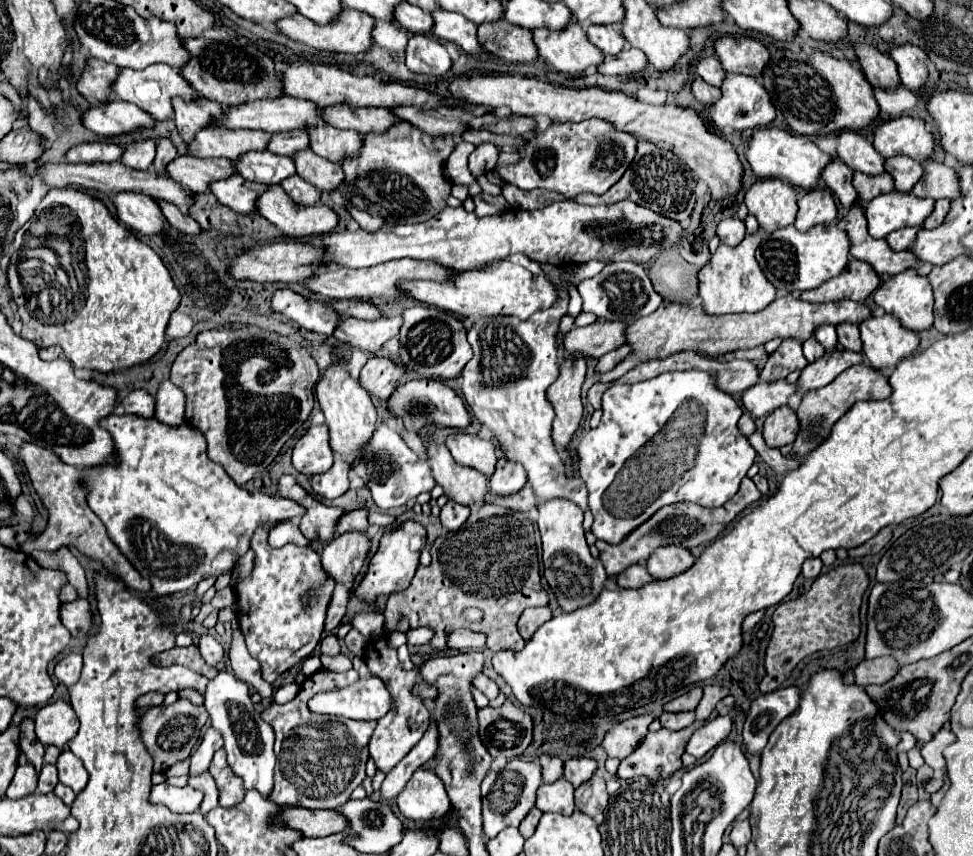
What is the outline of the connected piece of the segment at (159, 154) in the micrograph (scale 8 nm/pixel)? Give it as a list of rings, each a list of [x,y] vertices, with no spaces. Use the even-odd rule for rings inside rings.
[[[160,139],[158,141],[158,145],[156,145],[156,159],[154,159],[154,169],[160,173],[160,175],[166,175],[164,173],[164,167],[166,167],[166,163],[168,161],[172,161],[174,157],[176,157],[178,153],[176,153],[176,147],[174,147],[174,143],[170,141],[170,139]]]

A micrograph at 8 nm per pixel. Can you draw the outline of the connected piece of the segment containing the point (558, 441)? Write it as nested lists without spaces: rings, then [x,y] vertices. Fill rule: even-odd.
[[[574,353],[560,363],[560,375],[548,387],[546,397],[556,411],[552,439],[558,451],[564,451],[564,447],[570,443],[574,431],[580,425],[584,411],[580,401],[580,389],[584,377],[586,377],[586,359],[580,357],[580,353]]]

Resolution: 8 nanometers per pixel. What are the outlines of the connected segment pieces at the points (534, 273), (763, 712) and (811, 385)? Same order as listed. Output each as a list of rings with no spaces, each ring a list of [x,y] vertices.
[[[512,255],[502,261],[488,263],[482,269],[456,271],[448,281],[402,281],[398,291],[406,297],[450,311],[460,317],[492,317],[492,315],[514,315],[528,319],[532,313],[548,309],[556,301],[556,287],[544,275],[540,263],[530,261],[524,255]]]
[[[792,685],[754,699],[748,709],[742,731],[746,749],[760,755],[770,733],[782,719],[786,719],[798,707],[798,701],[800,701],[800,689]]]
[[[846,349],[826,351],[818,361],[808,363],[808,367],[802,369],[798,387],[802,391],[820,389],[820,387],[832,383],[848,367],[862,363],[862,359],[864,359],[862,353],[854,353],[854,351],[846,351]]]

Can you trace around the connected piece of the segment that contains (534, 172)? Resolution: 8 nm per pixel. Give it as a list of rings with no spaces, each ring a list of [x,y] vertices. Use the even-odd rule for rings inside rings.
[[[586,119],[580,123],[552,123],[544,131],[534,131],[532,137],[526,139],[526,145],[518,151],[520,161],[510,165],[500,165],[496,171],[500,173],[504,183],[516,185],[518,189],[530,191],[530,189],[550,189],[558,191],[564,197],[576,197],[578,193],[606,193],[628,169],[636,154],[637,140],[628,137],[614,129],[612,123],[604,119]],[[606,143],[620,145],[618,151],[622,151],[622,159],[594,165],[596,157],[602,153]]]

